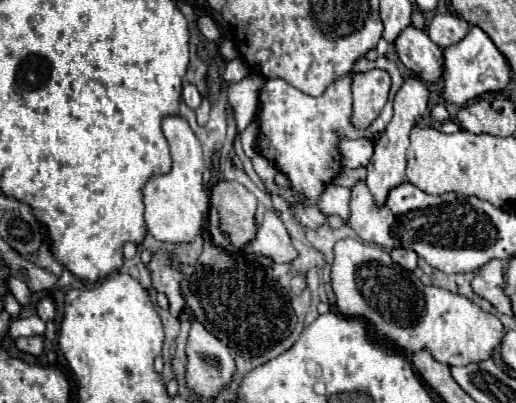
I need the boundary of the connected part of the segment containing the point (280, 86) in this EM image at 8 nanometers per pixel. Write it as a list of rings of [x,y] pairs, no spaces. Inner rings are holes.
[[[380,56],[374,62],[360,58],[354,64],[354,72],[368,72],[372,68],[386,70],[392,78],[392,88],[390,88],[388,102],[382,108],[380,116],[366,130],[356,130],[350,122],[350,114],[352,114],[352,92],[350,92],[352,78],[350,76],[338,78],[318,98],[312,98],[310,94],[300,92],[298,88],[294,88],[292,84],[288,84],[286,80],[280,80],[280,78],[268,80],[266,86],[260,90],[258,154],[264,156],[266,160],[270,160],[280,172],[284,172],[290,180],[292,188],[298,192],[304,192],[310,202],[314,202],[322,194],[322,190],[340,174],[338,138],[346,136],[346,138],[376,140],[378,134],[386,128],[386,124],[392,118],[392,102],[394,102],[394,96],[396,96],[398,88],[402,86],[404,78],[400,76],[398,66],[386,56]]]

